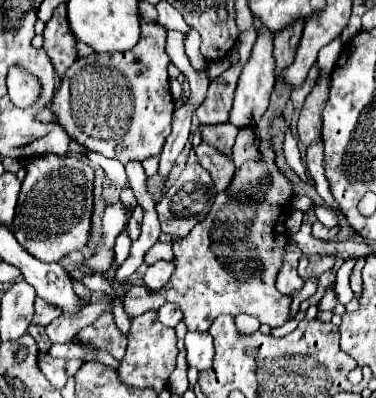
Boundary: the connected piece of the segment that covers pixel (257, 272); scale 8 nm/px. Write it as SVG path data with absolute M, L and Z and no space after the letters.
M269 139L259 143L259 155L259 161L247 161L235 171L227 191L217 193L207 219L197 223L187 237L173 241L176 269L167 287L161 291L129 287L123 297L129 317L157 311L167 301L173 301L183 311L183 323L189 331L207 331L219 315L247 313L269 327L281 327L287 321L291 299L277 291L275 281L289 241L289 235L285 237L285 219L293 183L275 165L275 151Z

